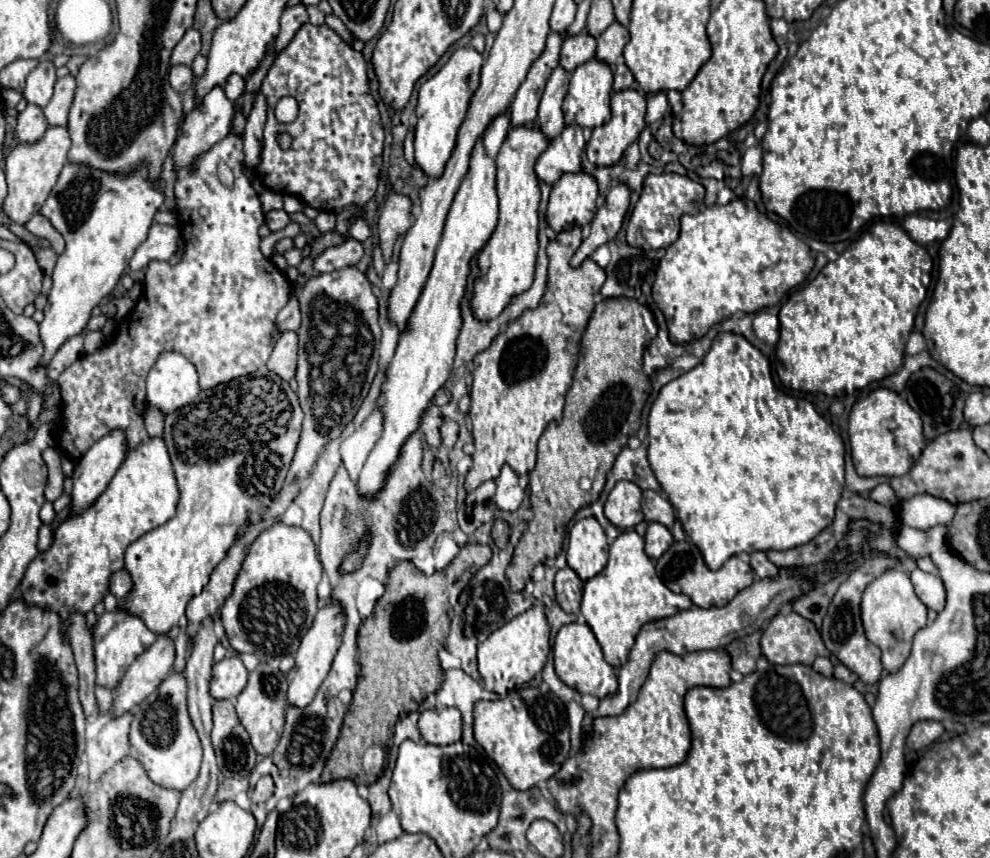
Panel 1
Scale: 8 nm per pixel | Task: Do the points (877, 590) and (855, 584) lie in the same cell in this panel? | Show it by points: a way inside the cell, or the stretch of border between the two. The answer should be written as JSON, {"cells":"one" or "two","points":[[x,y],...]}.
{"cells":"two","points":[[884,670],[881,662],[882,652],[880,648],[869,642],[865,636],[860,605],[865,588],[875,578],[881,576],[883,572],[894,567]]}

